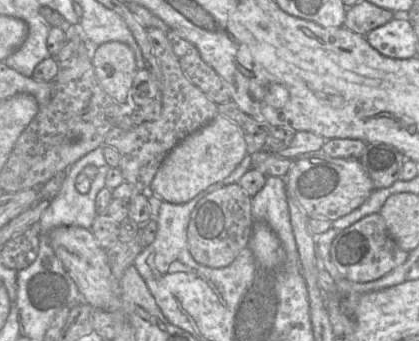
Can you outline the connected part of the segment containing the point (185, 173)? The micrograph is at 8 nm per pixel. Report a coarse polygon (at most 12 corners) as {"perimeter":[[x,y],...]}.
{"perimeter":[[216,115],[168,152],[150,190],[186,203],[246,155]]}

